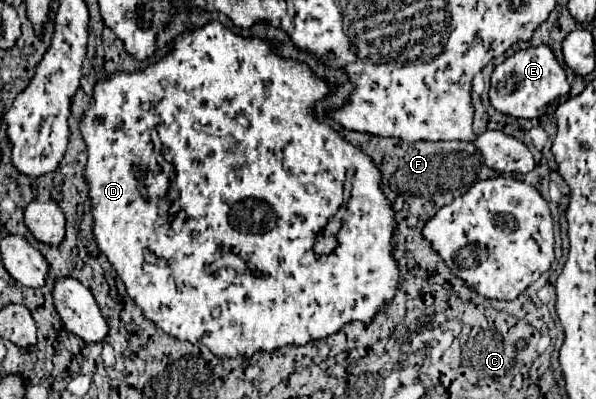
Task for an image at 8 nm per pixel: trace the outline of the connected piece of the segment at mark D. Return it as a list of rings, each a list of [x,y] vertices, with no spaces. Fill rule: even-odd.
[[[213,20],[205,26],[187,26],[183,34],[179,34],[177,38],[171,40],[171,48],[167,52],[167,56],[163,56],[159,62],[155,64],[149,64],[145,70],[141,72],[115,72],[111,76],[107,76],[105,80],[97,80],[95,88],[93,88],[93,102],[89,104],[89,108],[85,110],[81,122],[79,122],[79,130],[83,134],[83,140],[87,144],[87,166],[85,166],[85,180],[89,184],[89,198],[91,198],[91,218],[93,218],[93,238],[99,246],[99,250],[109,258],[109,262],[115,266],[115,272],[117,276],[125,282],[127,286],[127,294],[129,298],[143,310],[143,316],[147,320],[151,320],[159,330],[163,330],[165,334],[169,334],[171,338],[175,340],[181,340],[181,342],[191,342],[191,344],[201,344],[201,346],[207,346],[217,358],[225,360],[225,358],[235,358],[235,356],[243,356],[243,358],[251,358],[255,352],[273,352],[281,346],[303,346],[303,344],[313,344],[313,342],[319,342],[331,334],[337,334],[343,326],[347,326],[349,322],[363,322],[363,324],[371,324],[375,320],[375,316],[383,310],[385,304],[389,304],[393,300],[393,296],[397,294],[397,290],[401,288],[403,284],[403,276],[399,272],[399,264],[393,256],[395,252],[395,230],[397,230],[397,220],[395,220],[395,210],[391,206],[391,202],[387,200],[385,192],[381,190],[381,172],[374,162],[362,151],[353,146],[349,140],[345,140],[339,132],[335,132],[329,124],[317,120],[313,116],[313,108],[315,108],[315,102],[327,98],[331,92],[335,92],[335,84],[329,84],[325,78],[317,76],[305,62],[299,62],[299,60],[293,60],[293,58],[285,58],[281,54],[277,54],[277,48],[271,40],[265,40],[265,38],[243,38],[235,32],[231,32],[229,28],[225,28],[219,20]],[[353,158],[354,162],[354,177],[352,179],[352,190],[349,201],[347,202],[347,213],[343,217],[343,228],[341,228],[341,234],[339,234],[339,246],[335,248],[333,254],[329,256],[315,256],[313,254],[313,244],[315,244],[315,238],[317,234],[321,234],[327,226],[329,220],[333,220],[333,216],[339,212],[341,204],[343,204],[343,184],[345,184],[345,172],[353,166],[351,162]],[[179,212],[185,214],[185,220],[183,220],[183,228],[181,230],[175,230],[173,224],[179,216]]]

